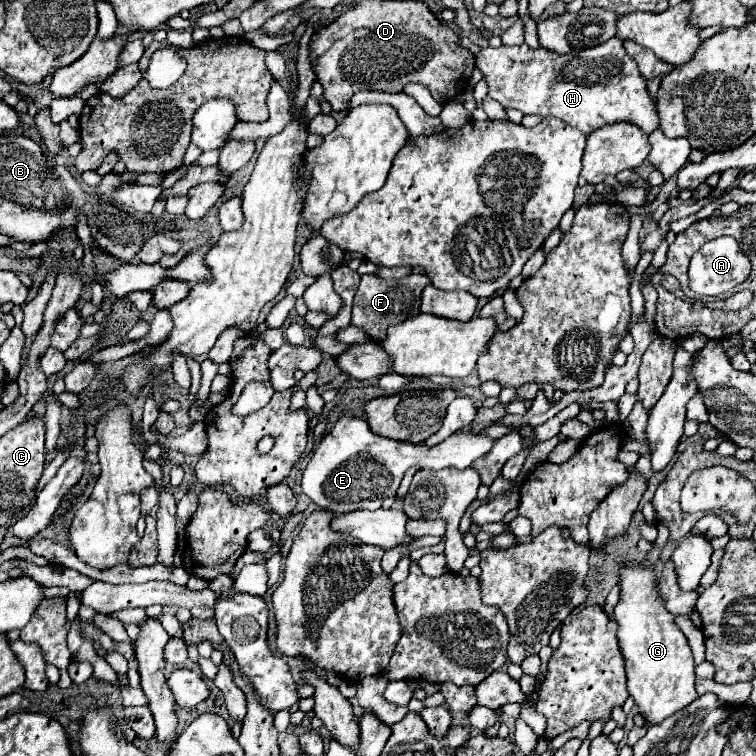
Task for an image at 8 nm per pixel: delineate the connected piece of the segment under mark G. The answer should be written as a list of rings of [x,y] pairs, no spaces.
[[[627,562],[621,568],[619,586],[621,598],[615,606],[615,620],[619,624],[619,646],[625,656],[627,688],[647,726],[653,726],[687,708],[699,696],[695,692],[693,656],[685,634],[677,628],[655,592],[655,568]]]

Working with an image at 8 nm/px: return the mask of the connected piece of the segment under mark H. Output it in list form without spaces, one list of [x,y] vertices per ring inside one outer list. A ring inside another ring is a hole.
[[[611,38],[593,48],[583,48],[579,52],[567,52],[567,54],[557,54],[543,46],[533,50],[527,44],[501,46],[501,48],[489,46],[489,48],[481,48],[479,54],[475,56],[475,60],[477,60],[477,68],[487,78],[489,96],[493,100],[497,100],[505,110],[517,108],[523,114],[539,114],[541,118],[555,116],[555,118],[563,120],[565,124],[571,124],[573,128],[581,130],[585,136],[607,124],[615,124],[615,122],[635,124],[645,134],[651,134],[659,126],[657,108],[647,92],[647,84],[645,84],[643,76],[639,74],[635,60],[631,60],[631,56],[627,56],[623,42],[619,42],[617,38]]]

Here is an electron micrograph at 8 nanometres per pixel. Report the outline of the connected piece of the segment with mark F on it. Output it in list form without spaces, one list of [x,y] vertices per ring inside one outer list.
[[[375,274],[361,276],[359,290],[353,300],[353,326],[365,328],[373,340],[383,340],[389,324],[399,324],[419,312],[421,292],[431,280],[425,274],[409,274],[399,280],[383,280]]]

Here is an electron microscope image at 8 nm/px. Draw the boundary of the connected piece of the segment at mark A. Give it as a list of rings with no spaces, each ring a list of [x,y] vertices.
[[[719,236],[707,244],[703,244],[691,258],[689,264],[689,288],[697,294],[705,296],[719,296],[729,292],[737,284],[743,284],[751,274],[751,260],[743,254],[737,240],[733,236]]]

